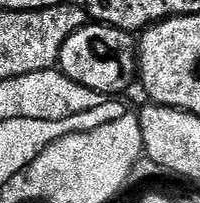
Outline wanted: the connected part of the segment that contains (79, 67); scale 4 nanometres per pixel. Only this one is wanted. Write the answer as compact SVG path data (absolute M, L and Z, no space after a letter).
M88 23L64 42L58 66L62 74L77 84L93 92L115 97L136 82L139 73L137 48L136 38L130 32Z

